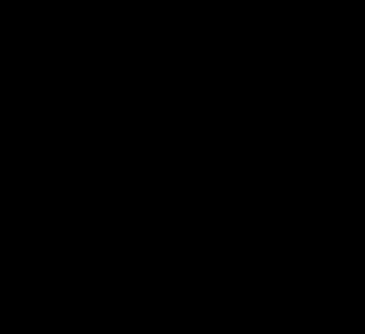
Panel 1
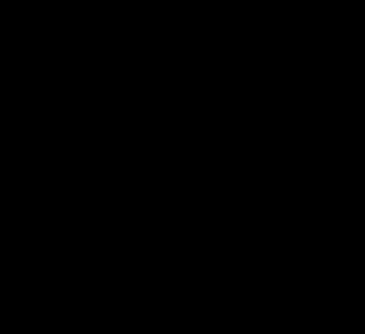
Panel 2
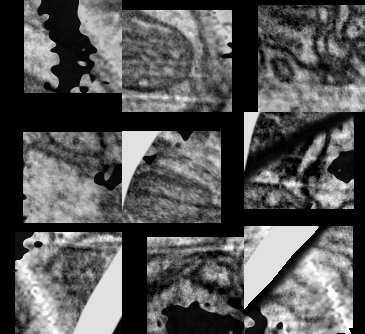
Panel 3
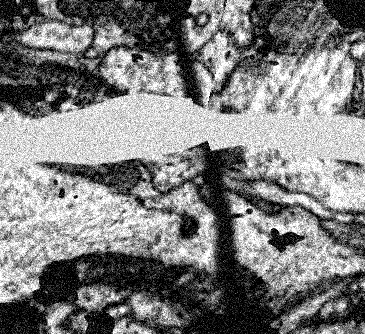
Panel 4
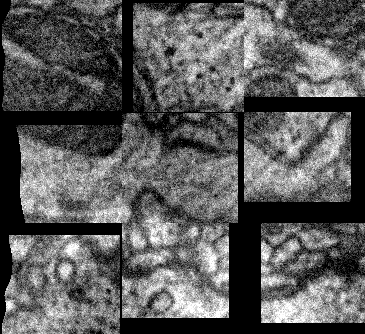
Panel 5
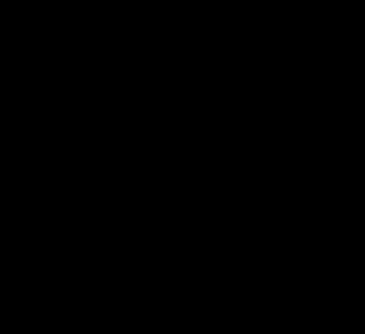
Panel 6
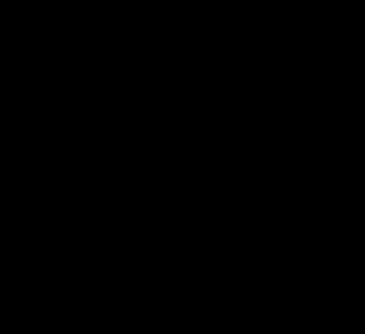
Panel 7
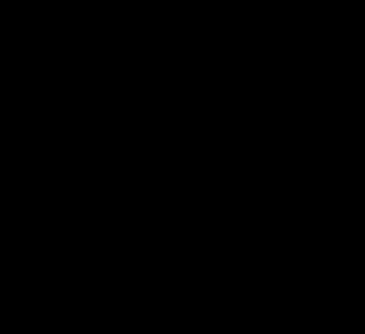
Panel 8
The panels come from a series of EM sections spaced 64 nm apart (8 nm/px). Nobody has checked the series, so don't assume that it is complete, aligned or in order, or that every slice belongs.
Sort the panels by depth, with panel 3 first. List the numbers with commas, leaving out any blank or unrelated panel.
3, 5, 4

